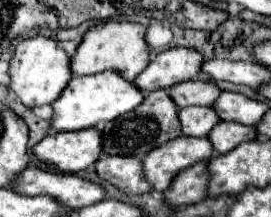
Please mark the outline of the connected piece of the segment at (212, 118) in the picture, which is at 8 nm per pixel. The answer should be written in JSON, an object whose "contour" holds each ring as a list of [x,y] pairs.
{"contour":[[[185,107],[179,109],[179,119],[183,135],[187,137],[207,137],[209,131],[221,121],[211,107]]]}

